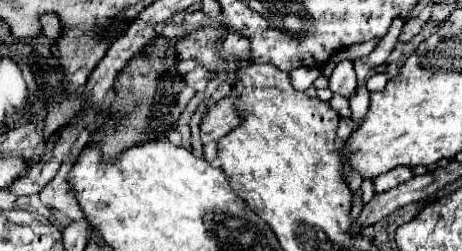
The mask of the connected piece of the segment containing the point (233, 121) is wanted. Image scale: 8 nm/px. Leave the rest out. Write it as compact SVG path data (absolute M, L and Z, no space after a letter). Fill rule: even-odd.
M224 97L218 103L208 105L206 115L200 123L200 139L204 145L210 141L220 141L220 137L230 133L238 125L240 119L234 111L234 97Z

